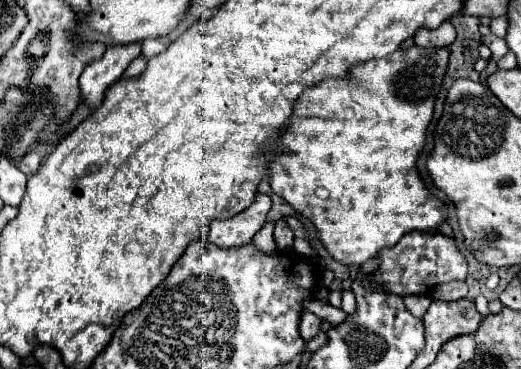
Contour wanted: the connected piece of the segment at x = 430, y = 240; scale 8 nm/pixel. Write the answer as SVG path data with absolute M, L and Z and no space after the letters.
M413 231L399 239L397 245L389 249L381 249L377 253L381 265L375 273L375 281L381 289L391 291L395 295L429 295L437 285L447 281L465 281L467 277L467 261L455 245L455 239L445 237L437 231L421 233Z

